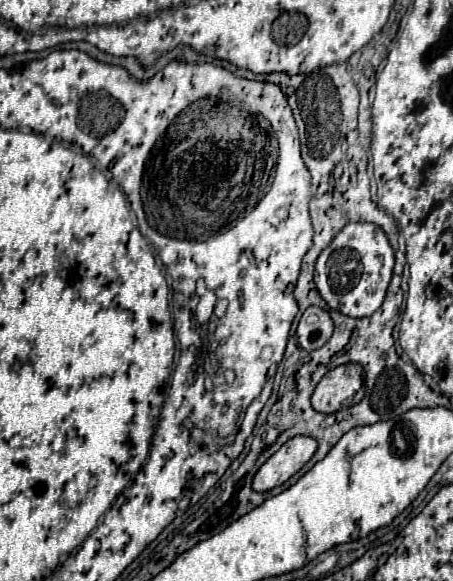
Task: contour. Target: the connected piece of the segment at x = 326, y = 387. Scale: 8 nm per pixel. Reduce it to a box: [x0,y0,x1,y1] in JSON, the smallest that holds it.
[312,363,362,413]

